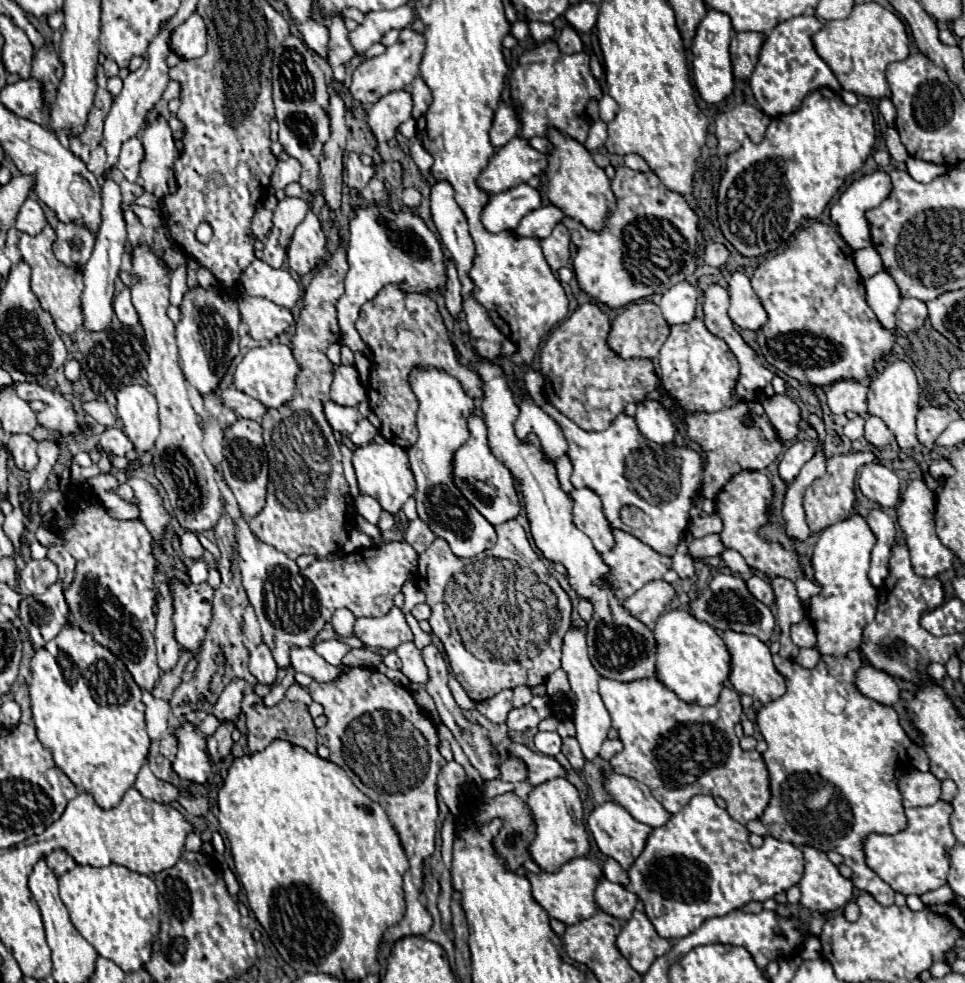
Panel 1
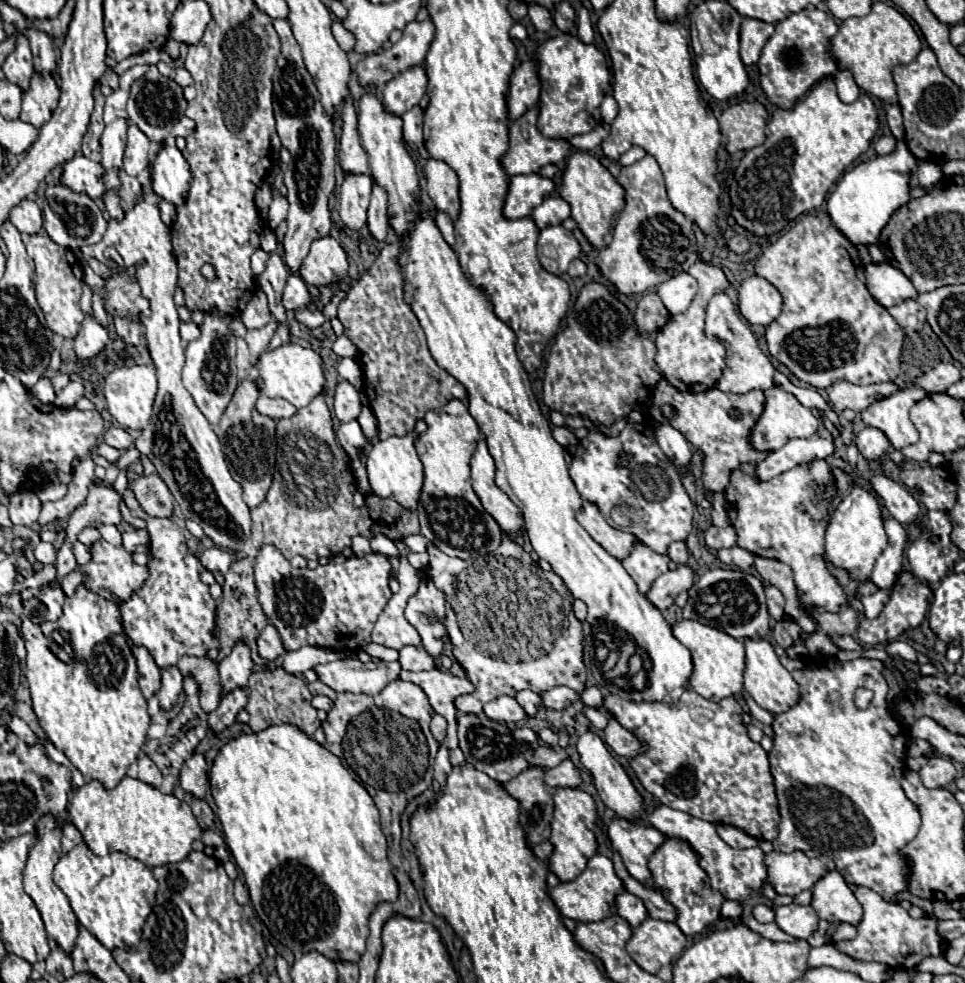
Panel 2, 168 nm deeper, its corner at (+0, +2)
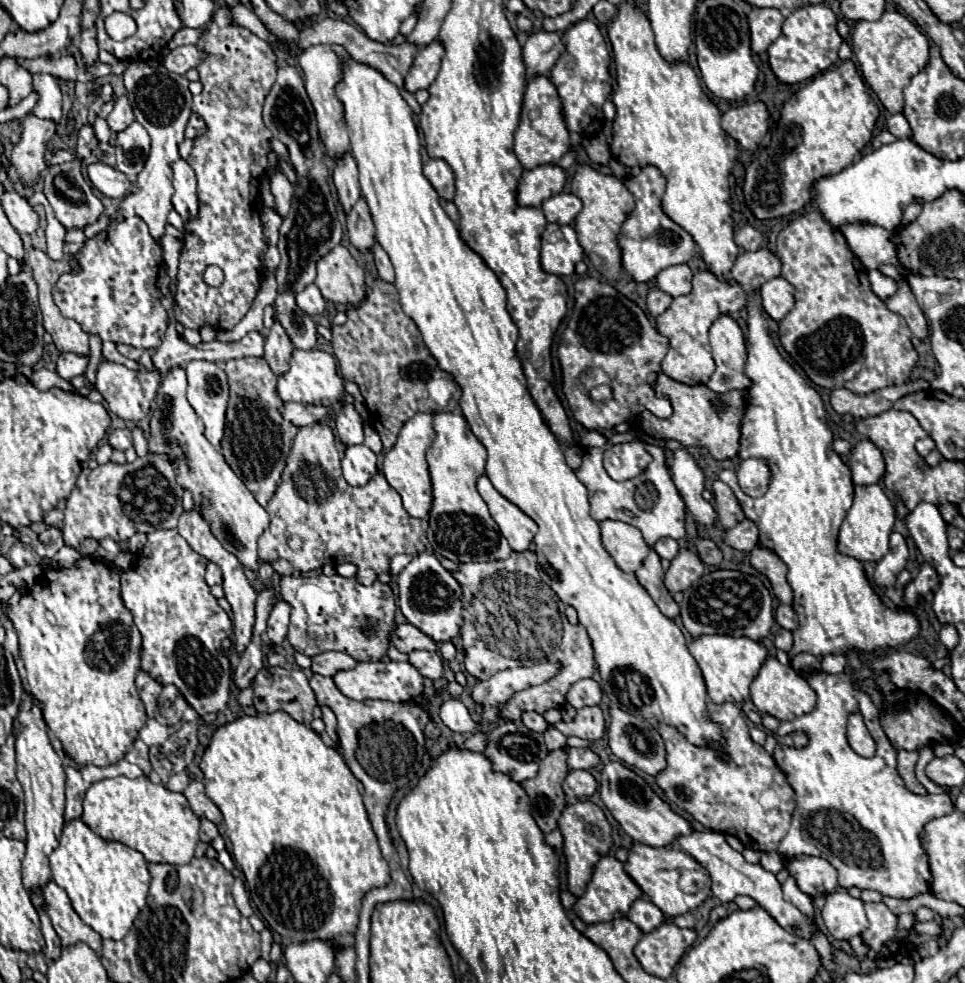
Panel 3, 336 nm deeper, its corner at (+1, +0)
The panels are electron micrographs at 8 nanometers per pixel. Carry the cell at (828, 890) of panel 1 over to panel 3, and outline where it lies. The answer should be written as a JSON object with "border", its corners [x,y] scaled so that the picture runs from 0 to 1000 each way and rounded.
{"border":[[[872,903],[855,911],[851,932],[857,946],[869,956],[880,956],[882,952],[892,950],[901,942],[894,918],[882,914],[878,905]]]}

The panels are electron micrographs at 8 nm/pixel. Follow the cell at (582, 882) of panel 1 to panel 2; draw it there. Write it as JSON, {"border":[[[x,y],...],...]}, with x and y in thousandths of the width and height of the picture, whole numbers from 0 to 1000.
{"border":[[[618,869],[609,875],[607,885],[593,897],[582,897],[570,905],[574,920],[580,924],[580,930],[597,938],[620,938],[638,930],[638,911],[647,907],[647,897],[638,891],[634,875],[626,869]]]}

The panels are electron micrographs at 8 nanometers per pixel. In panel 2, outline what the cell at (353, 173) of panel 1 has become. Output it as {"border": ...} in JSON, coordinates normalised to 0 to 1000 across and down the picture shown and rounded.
{"border":[[[381,177],[359,179],[352,193],[352,222],[363,234],[379,230],[379,214],[383,208],[385,181]]]}

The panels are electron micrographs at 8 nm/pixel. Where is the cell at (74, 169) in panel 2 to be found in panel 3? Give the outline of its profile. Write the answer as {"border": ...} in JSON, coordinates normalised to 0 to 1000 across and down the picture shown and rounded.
{"border":[[[107,165],[92,167],[90,179],[103,195],[107,195],[109,199],[119,201],[119,203],[132,199],[138,193],[138,187],[130,181],[130,177],[125,177],[117,169],[107,169]]]}

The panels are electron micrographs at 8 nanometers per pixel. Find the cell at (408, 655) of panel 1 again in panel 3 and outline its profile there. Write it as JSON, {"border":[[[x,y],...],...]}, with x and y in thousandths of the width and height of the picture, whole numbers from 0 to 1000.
{"border":[[[428,661],[424,663],[424,673],[432,680],[432,684],[438,690],[453,692],[459,686],[459,671],[453,663],[442,663],[442,661]]]}

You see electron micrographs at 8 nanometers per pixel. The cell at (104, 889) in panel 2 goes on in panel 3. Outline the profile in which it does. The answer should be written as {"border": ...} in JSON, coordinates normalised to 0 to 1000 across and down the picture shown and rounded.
{"border":[[[84,834],[65,840],[61,863],[51,871],[55,895],[63,901],[82,930],[107,956],[125,956],[132,952],[146,924],[152,920],[156,891],[146,867],[125,857],[111,857],[92,844]]]}

